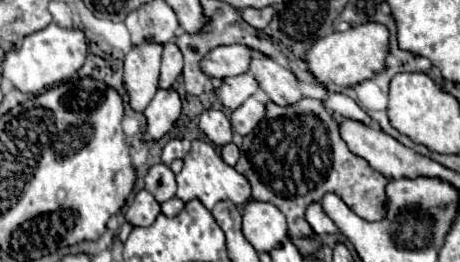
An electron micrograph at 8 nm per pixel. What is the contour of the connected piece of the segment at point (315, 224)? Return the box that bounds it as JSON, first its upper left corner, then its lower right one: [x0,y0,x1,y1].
[305,203,337,235]

